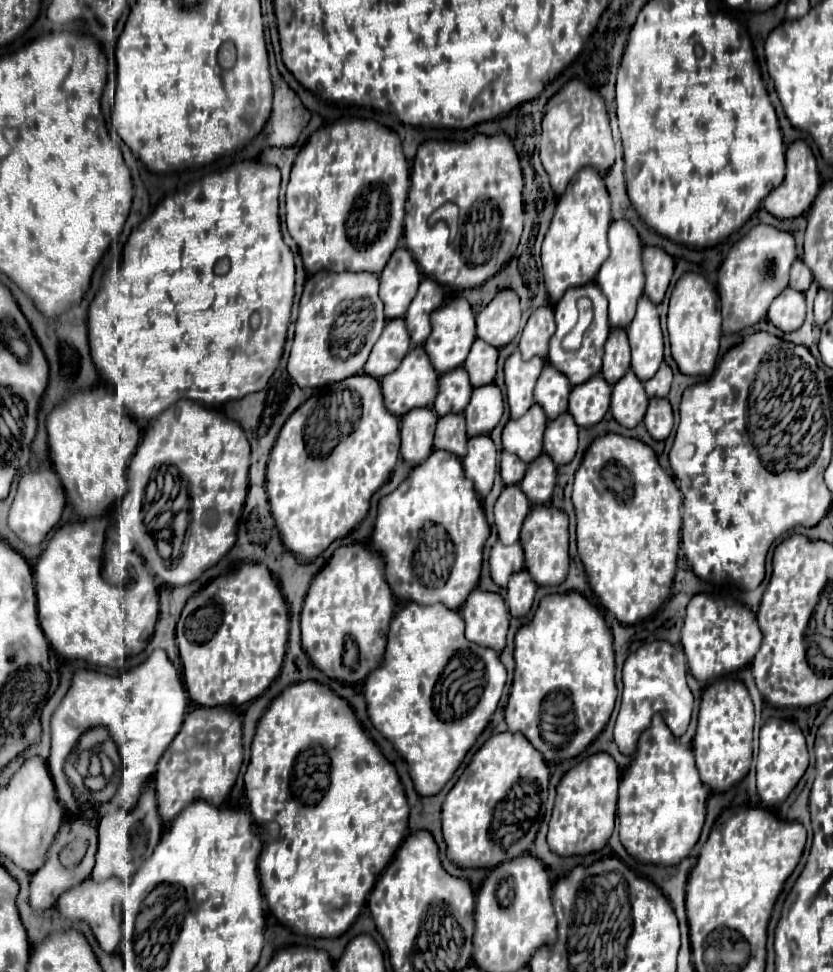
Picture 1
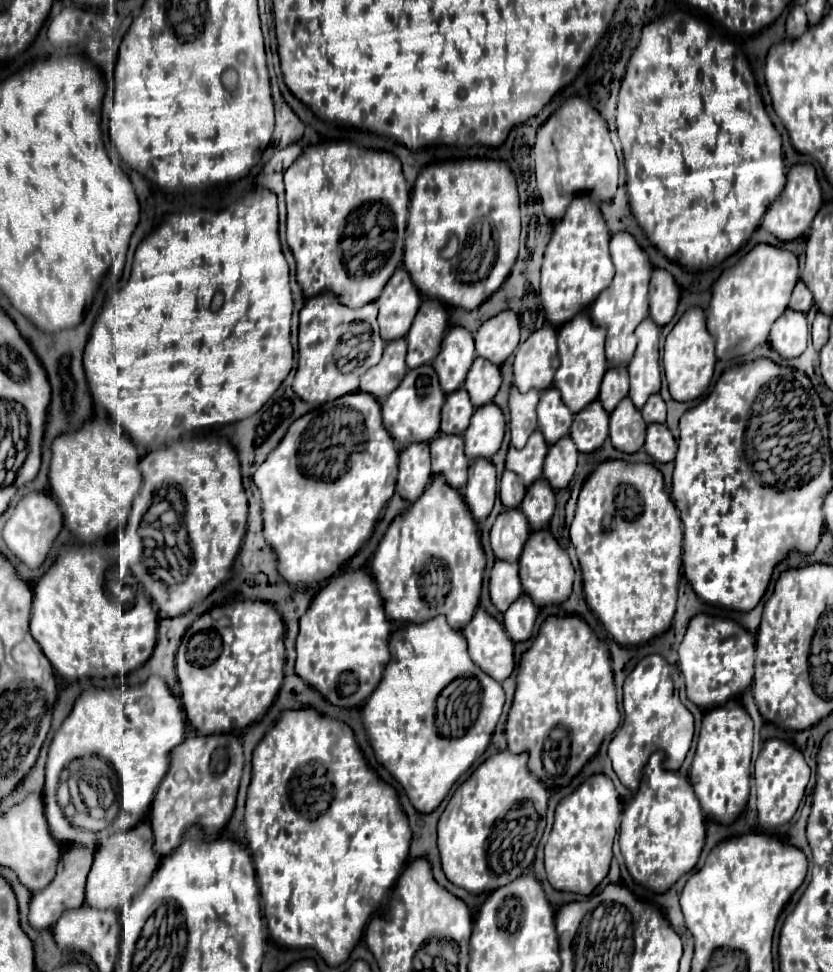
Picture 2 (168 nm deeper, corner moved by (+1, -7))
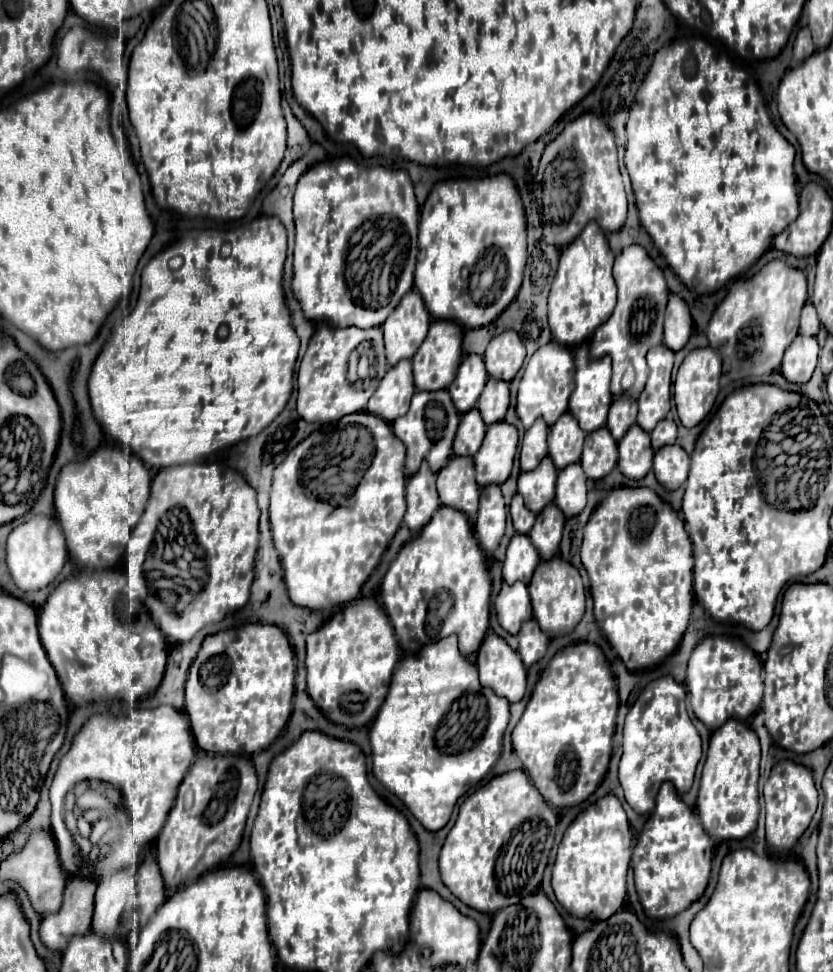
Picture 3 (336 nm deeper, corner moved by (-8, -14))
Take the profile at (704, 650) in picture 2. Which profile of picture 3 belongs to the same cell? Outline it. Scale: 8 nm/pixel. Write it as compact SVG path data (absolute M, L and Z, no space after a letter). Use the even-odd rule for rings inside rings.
M707 636L691 652L687 666L687 688L691 692L691 708L695 716L709 728L717 730L725 720L745 720L759 710L763 696L759 656L741 640L731 636Z

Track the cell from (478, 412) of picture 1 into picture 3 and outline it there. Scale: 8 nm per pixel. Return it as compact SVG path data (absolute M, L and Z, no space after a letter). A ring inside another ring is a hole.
M497 422L487 428L483 444L475 458L477 484L503 484L511 474L513 458L517 452L517 428L507 422Z

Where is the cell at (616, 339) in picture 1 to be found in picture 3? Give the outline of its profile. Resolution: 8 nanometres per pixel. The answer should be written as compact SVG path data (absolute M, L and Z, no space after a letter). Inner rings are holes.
M627 394L615 396L609 408L609 418L607 418L607 428L613 434L613 438L621 440L627 428L635 424L635 418L637 418L637 398Z

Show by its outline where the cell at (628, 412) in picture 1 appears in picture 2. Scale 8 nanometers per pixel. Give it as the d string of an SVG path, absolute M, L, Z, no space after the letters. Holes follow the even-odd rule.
M626 397L610 413L610 441L618 451L636 453L644 445L646 425L640 411Z

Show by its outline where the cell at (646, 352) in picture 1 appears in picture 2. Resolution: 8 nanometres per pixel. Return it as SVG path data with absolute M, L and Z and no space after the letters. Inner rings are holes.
M648 317L636 327L638 349L628 365L630 399L636 409L642 409L652 393L660 391L660 327Z

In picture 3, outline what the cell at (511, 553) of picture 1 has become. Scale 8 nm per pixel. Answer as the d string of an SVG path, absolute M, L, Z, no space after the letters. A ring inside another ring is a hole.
M503 582L503 588L495 600L495 610L497 610L499 624L509 634L517 634L517 628L521 628L521 622L533 616L527 586L523 582L515 582L515 584Z

